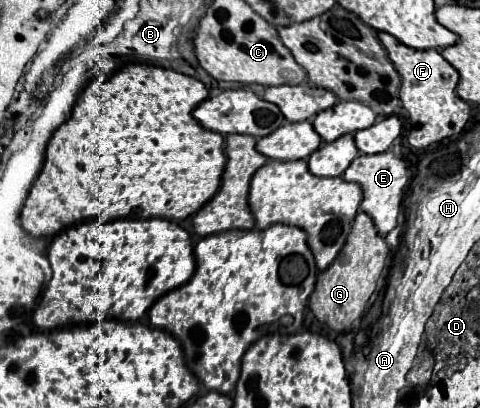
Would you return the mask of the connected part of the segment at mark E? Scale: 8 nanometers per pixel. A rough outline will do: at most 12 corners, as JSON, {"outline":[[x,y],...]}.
{"outline":[[359,154],[343,172],[363,190],[361,210],[381,236],[397,224],[408,164]]}

